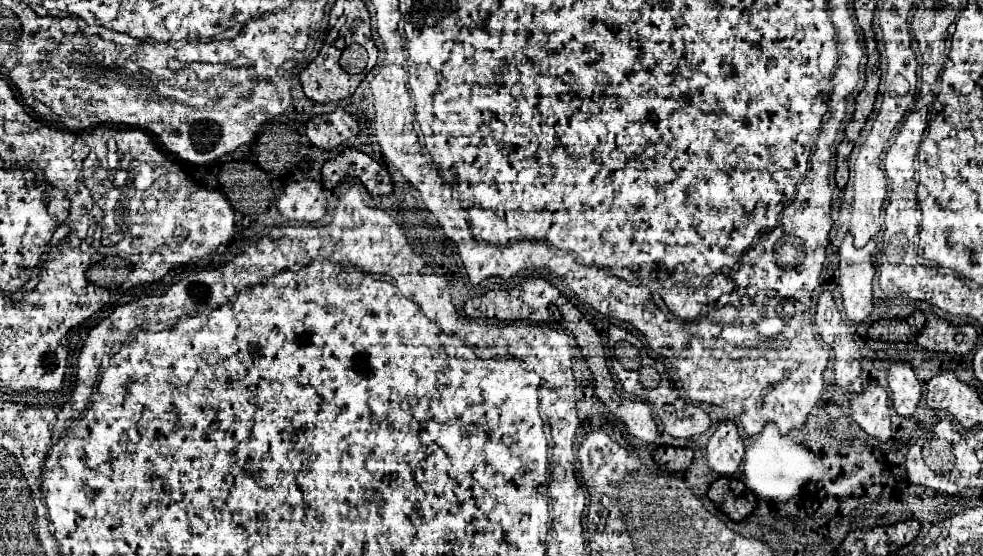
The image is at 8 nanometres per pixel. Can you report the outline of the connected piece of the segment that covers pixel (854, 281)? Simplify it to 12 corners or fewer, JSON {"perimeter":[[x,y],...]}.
{"perimeter":[[876,242],[840,246],[840,290],[848,318],[872,312]]}

